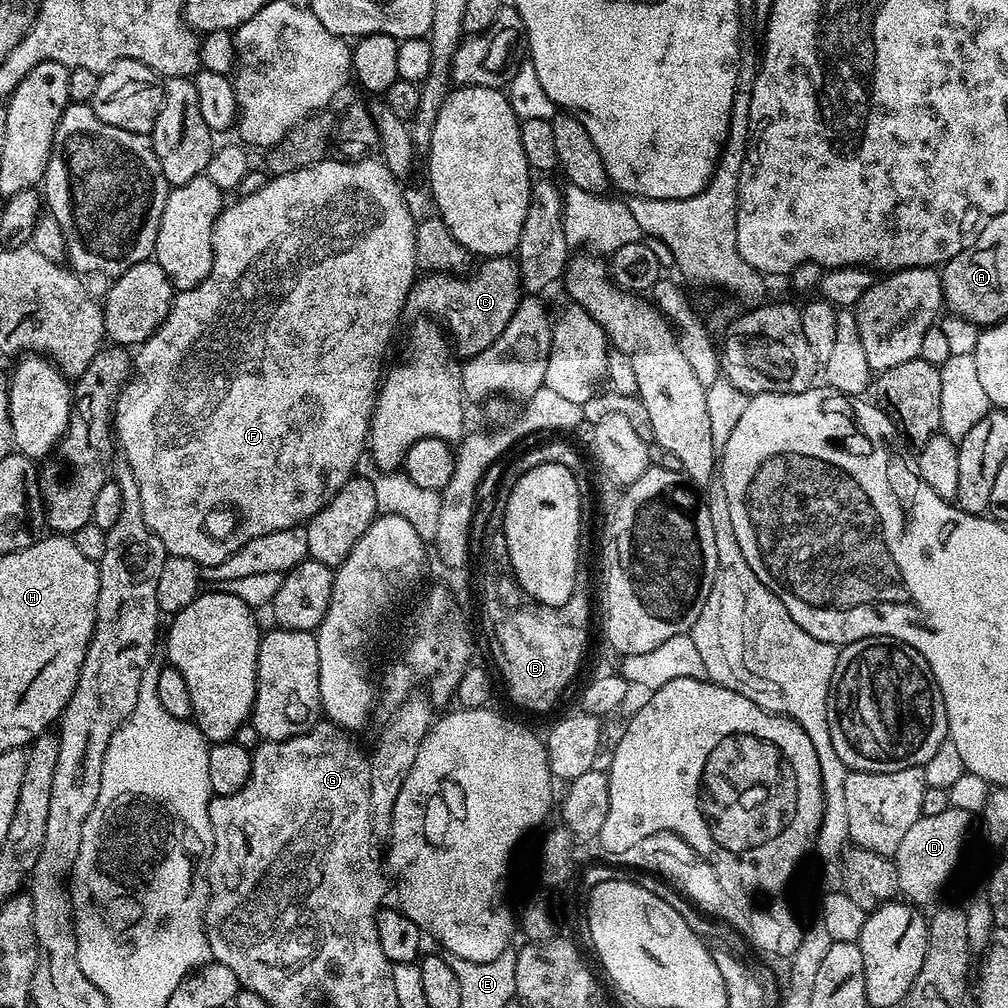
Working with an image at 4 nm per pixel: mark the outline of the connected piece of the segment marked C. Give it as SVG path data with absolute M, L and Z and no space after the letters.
M512 256L481 259L467 274L424 274L412 285L407 311L442 322L457 357L477 356L506 330L522 299L520 265Z

